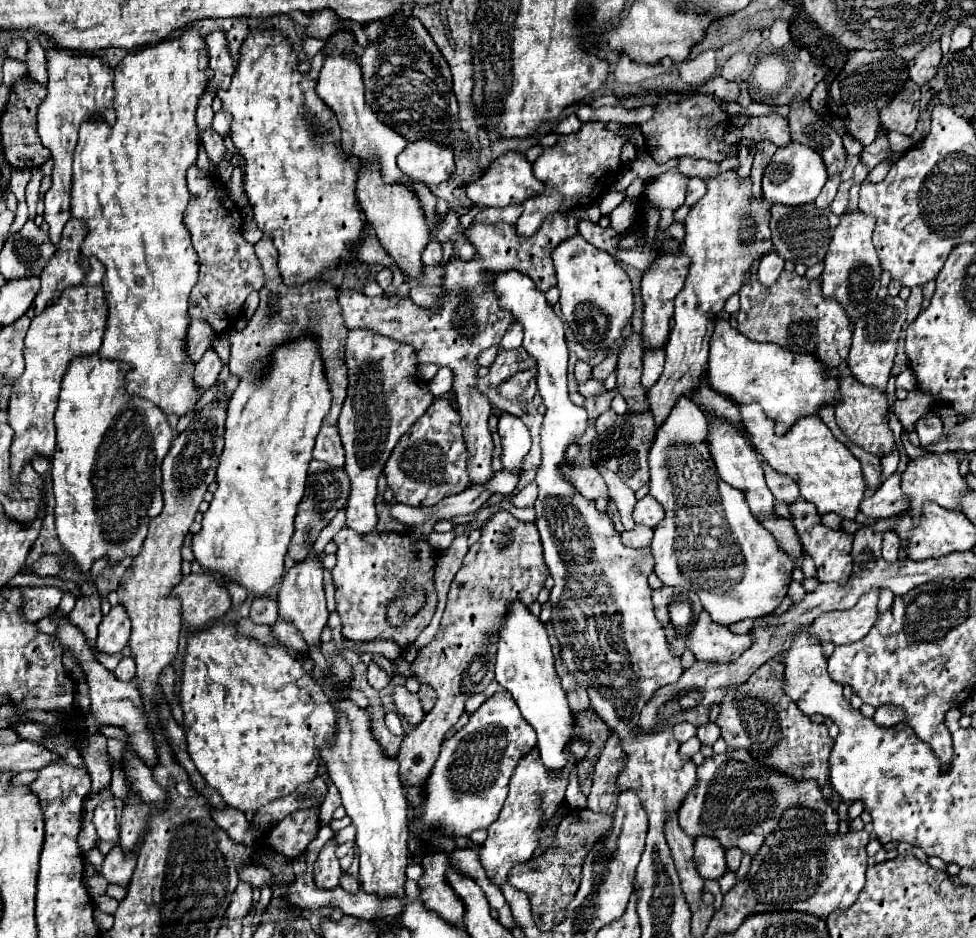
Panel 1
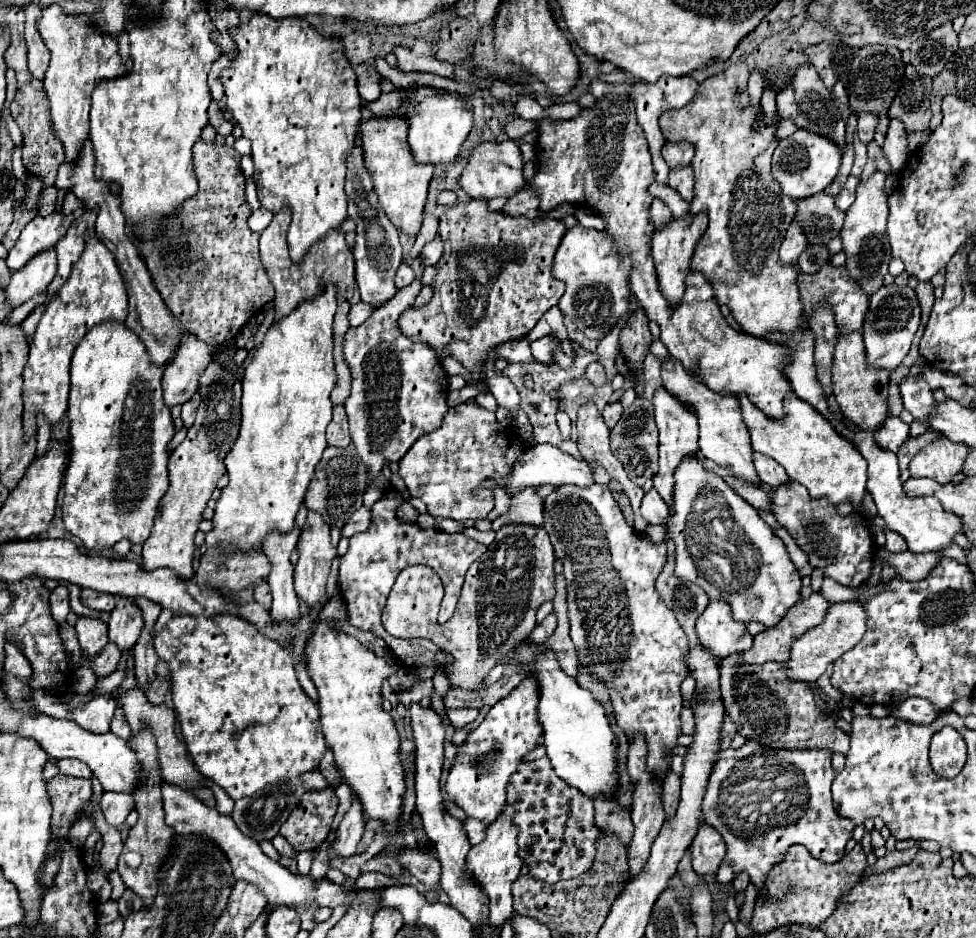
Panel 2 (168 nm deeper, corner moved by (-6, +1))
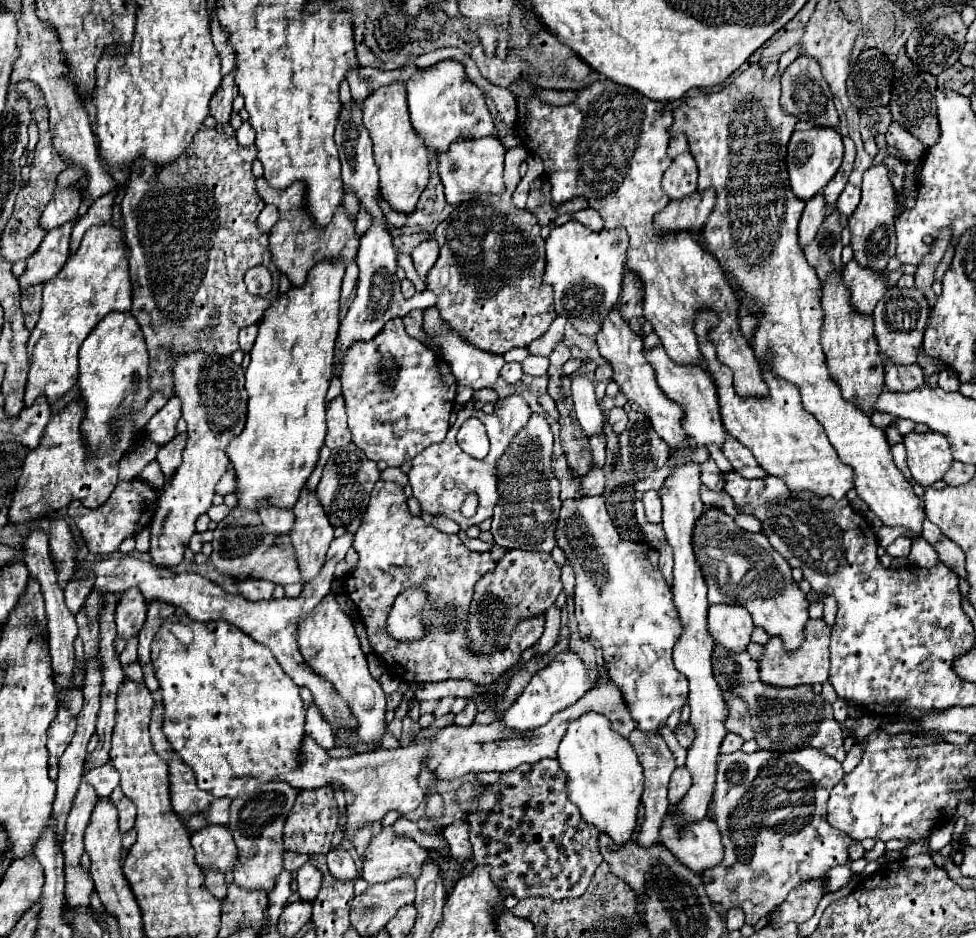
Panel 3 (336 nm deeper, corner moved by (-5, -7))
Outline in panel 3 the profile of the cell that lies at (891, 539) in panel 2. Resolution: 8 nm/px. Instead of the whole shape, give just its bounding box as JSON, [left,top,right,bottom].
[887,536,911,558]

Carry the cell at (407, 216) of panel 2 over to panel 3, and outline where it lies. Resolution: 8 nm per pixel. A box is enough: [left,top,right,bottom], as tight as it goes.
[363,82,429,214]

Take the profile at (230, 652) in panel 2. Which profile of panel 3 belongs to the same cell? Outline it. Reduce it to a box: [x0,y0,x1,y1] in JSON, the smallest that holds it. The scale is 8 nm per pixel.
[151,620,305,798]

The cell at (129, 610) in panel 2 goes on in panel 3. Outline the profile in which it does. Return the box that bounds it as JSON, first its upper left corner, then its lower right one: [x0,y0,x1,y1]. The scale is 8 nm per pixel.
[115,590,147,656]

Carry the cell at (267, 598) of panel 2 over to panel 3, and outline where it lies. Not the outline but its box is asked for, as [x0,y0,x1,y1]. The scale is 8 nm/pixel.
[235,578,273,600]

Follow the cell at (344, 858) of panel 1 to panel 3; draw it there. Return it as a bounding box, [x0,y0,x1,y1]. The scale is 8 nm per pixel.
[353,820,383,858]

